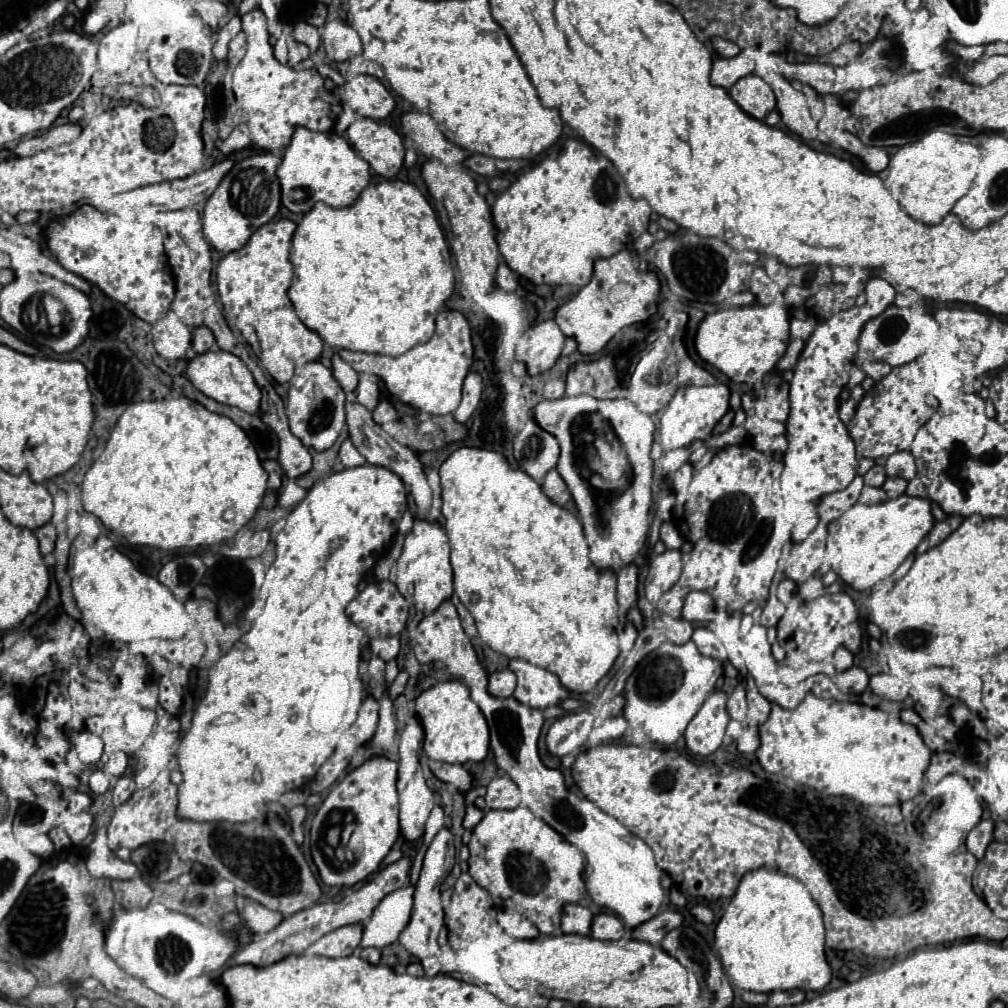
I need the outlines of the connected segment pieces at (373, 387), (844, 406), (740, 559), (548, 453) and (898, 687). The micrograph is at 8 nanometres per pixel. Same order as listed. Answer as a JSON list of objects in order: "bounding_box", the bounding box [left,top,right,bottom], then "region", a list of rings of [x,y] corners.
[{"bounding_box":[354,374,380,412],"region":[[[360,374],[360,384],[356,390],[358,390],[358,394],[354,392],[354,400],[358,400],[362,406],[366,406],[372,412],[380,402],[378,378],[372,374]]]},{"bounding_box":[838,398,856,424],"region":[[[848,398],[846,402],[842,402],[840,408],[838,408],[838,416],[840,416],[840,420],[842,420],[844,424],[848,424],[850,418],[854,416],[854,410],[856,410],[856,402],[854,402],[852,398]]]},{"bounding_box":[658,442,864,618],"region":[[[750,442],[720,448],[712,462],[694,476],[688,488],[684,506],[684,516],[688,522],[686,538],[694,542],[694,548],[692,552],[684,554],[682,578],[660,598],[658,608],[664,614],[678,618],[684,596],[692,588],[710,590],[718,602],[730,604],[734,610],[740,610],[740,606],[750,600],[766,602],[768,588],[782,562],[784,578],[790,578],[796,584],[806,582],[822,566],[828,522],[836,520],[850,506],[854,506],[862,488],[864,480],[862,476],[856,476],[846,490],[822,496],[818,504],[818,526],[806,540],[794,542],[792,526],[778,518],[770,462],[766,456],[760,454]]]},{"bounding_box":[514,422,558,482],"region":[[[526,422],[514,440],[514,460],[522,472],[536,482],[542,482],[544,474],[558,462],[558,442],[554,436],[538,428],[536,422]]]},{"bounding_box":[870,674,908,700],"region":[[[874,674],[870,676],[870,688],[888,700],[904,700],[908,696],[908,686],[892,674]]]}]

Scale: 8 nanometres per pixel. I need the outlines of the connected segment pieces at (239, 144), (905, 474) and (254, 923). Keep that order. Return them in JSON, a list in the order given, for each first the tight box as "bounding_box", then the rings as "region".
[{"bounding_box":[218,124,252,156],"region":[[[238,124],[226,140],[218,140],[218,150],[228,156],[232,152],[244,150],[250,142],[252,142],[250,140],[250,128],[246,124]]]},{"bounding_box":[886,452,916,480],"region":[[[896,452],[886,462],[886,476],[902,476],[906,480],[912,480],[916,476],[916,464],[912,452]]]},{"bounding_box":[242,900,284,936],"region":[[[246,900],[246,906],[242,910],[242,918],[244,918],[246,926],[258,936],[264,936],[266,932],[274,930],[284,920],[284,916],[280,912],[274,912],[254,900]]]}]

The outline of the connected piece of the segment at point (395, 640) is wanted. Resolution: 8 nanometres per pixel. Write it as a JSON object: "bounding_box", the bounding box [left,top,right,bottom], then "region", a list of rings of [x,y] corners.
{"bounding_box":[370,636,400,660],"region":[[[398,636],[370,638],[370,650],[372,650],[372,654],[382,656],[384,660],[398,658],[398,652],[400,652],[400,638],[398,638]]]}

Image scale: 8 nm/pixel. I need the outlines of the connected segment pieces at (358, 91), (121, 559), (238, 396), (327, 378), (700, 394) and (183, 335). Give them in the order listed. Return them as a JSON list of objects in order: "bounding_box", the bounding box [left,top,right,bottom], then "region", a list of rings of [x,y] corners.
[{"bounding_box":[336,76,394,120],"region":[[[354,76],[342,86],[336,86],[342,104],[350,106],[358,116],[382,120],[394,108],[394,98],[390,90],[374,76]]]},{"bounding_box":[68,546,190,644],"region":[[[71,546],[68,570],[72,576],[74,600],[84,616],[84,622],[94,624],[106,636],[130,644],[148,638],[178,640],[190,630],[190,614],[184,604],[156,578],[140,571],[132,560],[118,550],[96,552],[92,546],[75,550]]]},{"bounding_box":[186,350,260,414],"region":[[[210,350],[204,354],[198,354],[196,358],[192,358],[186,366],[186,378],[208,398],[220,402],[220,404],[228,404],[228,406],[236,406],[244,412],[256,414],[258,412],[258,404],[260,404],[260,390],[254,384],[252,374],[248,372],[246,364],[242,360],[238,360],[234,354],[226,352],[226,350]]]},{"bounding_box":[288,362,346,450],"region":[[[310,362],[302,366],[296,376],[290,380],[290,392],[288,392],[288,422],[290,432],[302,440],[306,448],[314,450],[328,450],[340,432],[346,426],[346,412],[344,412],[346,394],[332,376],[332,370],[326,368],[322,362]]]},{"bounding_box":[660,384,730,450],"region":[[[714,384],[714,386],[688,386],[680,388],[668,408],[664,410],[660,418],[660,442],[664,450],[674,450],[674,448],[686,448],[696,440],[702,440],[710,436],[714,424],[724,416],[728,410],[728,398],[730,390],[724,384]]]},{"bounding_box":[152,312,190,358],"region":[[[168,312],[152,324],[152,342],[162,358],[184,358],[190,346],[190,326],[186,326],[174,312]]]}]

